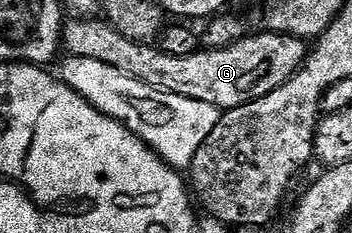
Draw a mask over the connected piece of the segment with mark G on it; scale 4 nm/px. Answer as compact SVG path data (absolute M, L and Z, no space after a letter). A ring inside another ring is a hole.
M71 17L64 22L61 47L68 56L91 57L96 61L103 61L105 65L119 69L121 73L131 78L136 78L153 89L180 94L181 97L193 98L195 101L205 101L206 104L219 107L221 112L232 111L241 105L245 105L254 99L265 97L273 93L289 77L293 77L296 71L303 66L307 57L308 44L302 39L292 35L276 35L274 33L262 33L263 35L244 34L233 45L228 47L213 47L210 49L198 49L188 56L174 56L163 50L162 46L150 43L138 43L129 41L129 37L121 37L117 29L113 29L110 23L99 17Z

